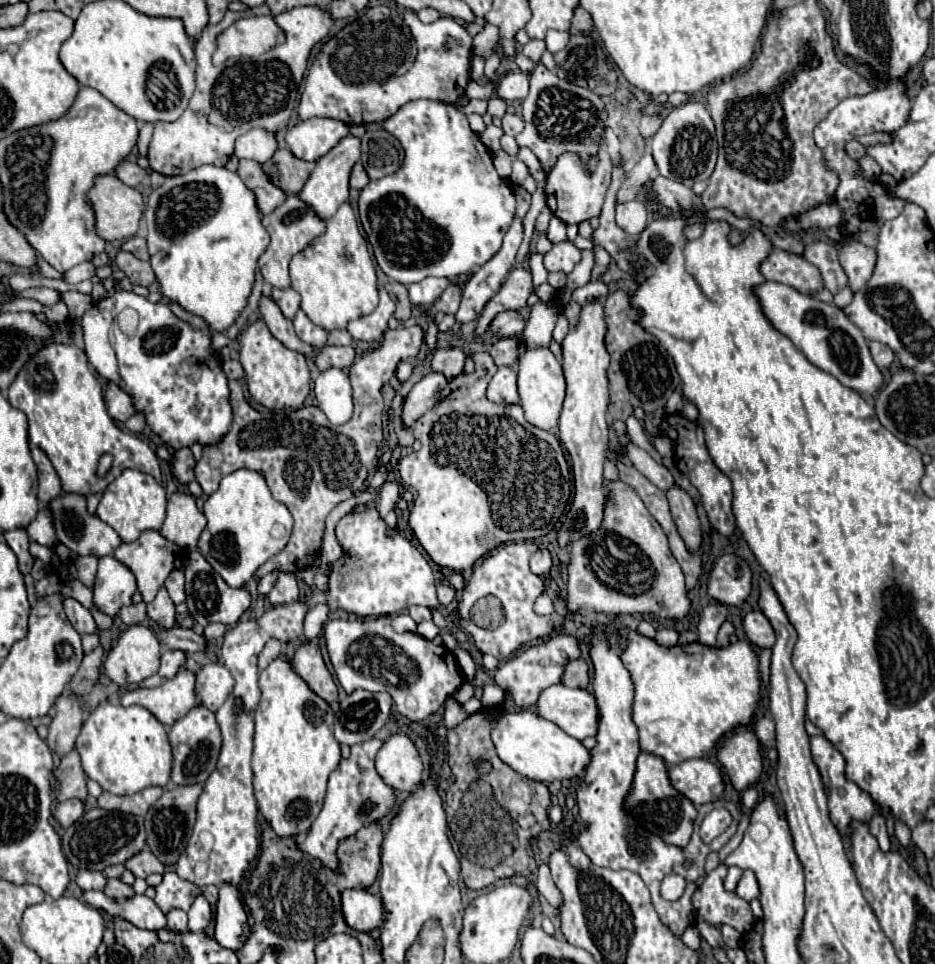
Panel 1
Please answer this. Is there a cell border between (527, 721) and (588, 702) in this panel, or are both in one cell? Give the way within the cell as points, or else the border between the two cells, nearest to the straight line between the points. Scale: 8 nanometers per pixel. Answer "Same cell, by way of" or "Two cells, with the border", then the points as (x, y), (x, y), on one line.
Two cells, with the border (535, 710), (544, 719), (556, 723), (568, 735), (582, 740)

